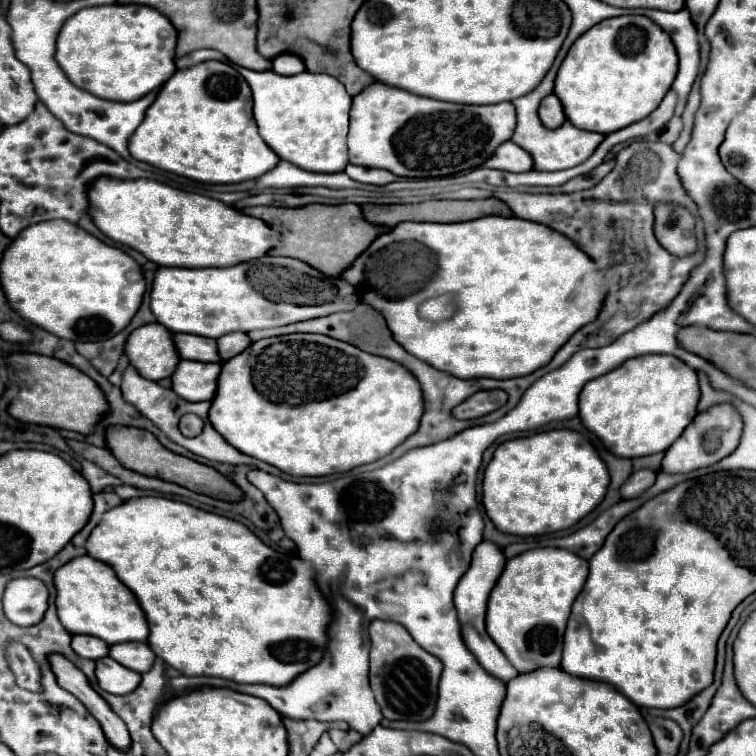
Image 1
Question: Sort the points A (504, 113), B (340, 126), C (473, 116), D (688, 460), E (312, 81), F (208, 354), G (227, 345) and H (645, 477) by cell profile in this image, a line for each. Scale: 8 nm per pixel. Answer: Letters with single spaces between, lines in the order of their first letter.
A C
B E
D
F
G
H

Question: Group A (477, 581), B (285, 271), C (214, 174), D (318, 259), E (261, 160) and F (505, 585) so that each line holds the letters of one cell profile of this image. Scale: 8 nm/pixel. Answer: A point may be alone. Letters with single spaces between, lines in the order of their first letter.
A
B
C E
D
F

